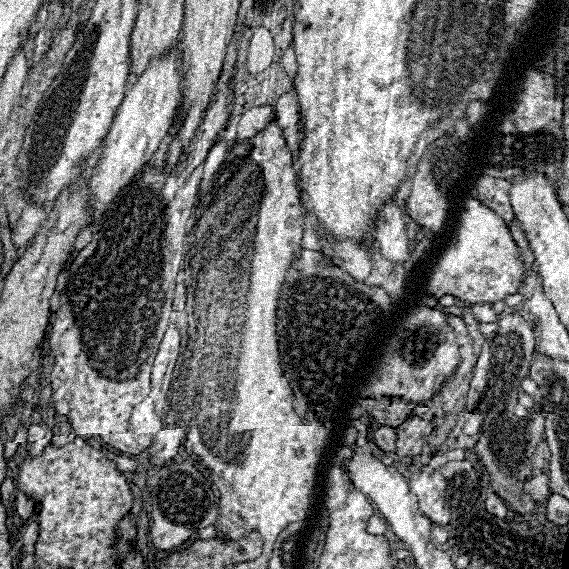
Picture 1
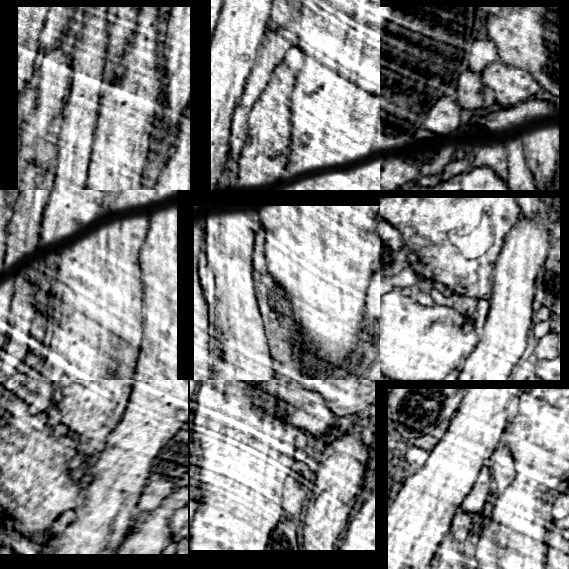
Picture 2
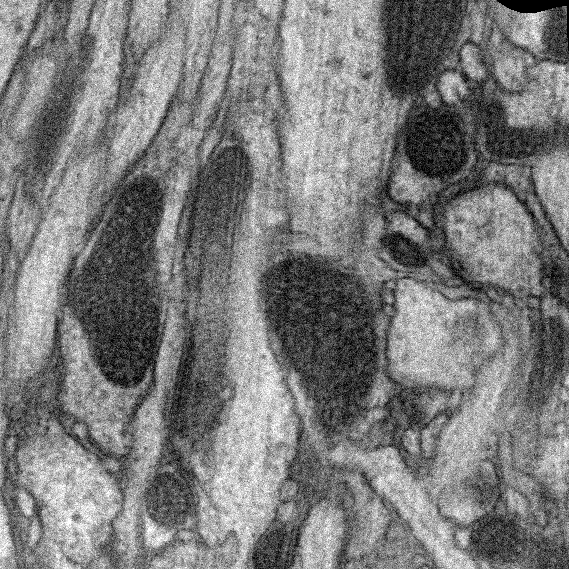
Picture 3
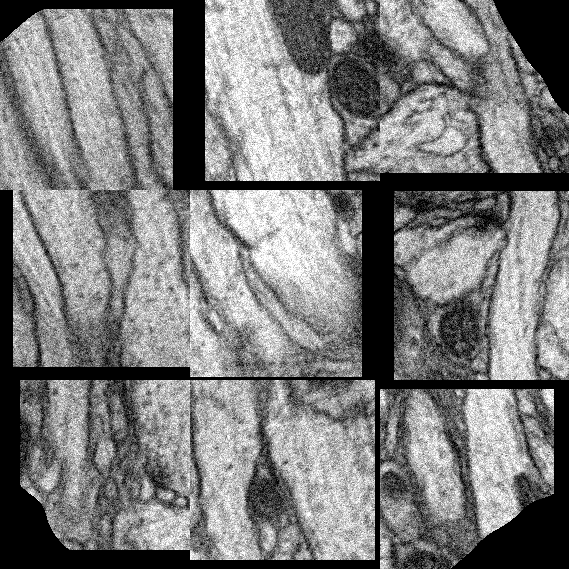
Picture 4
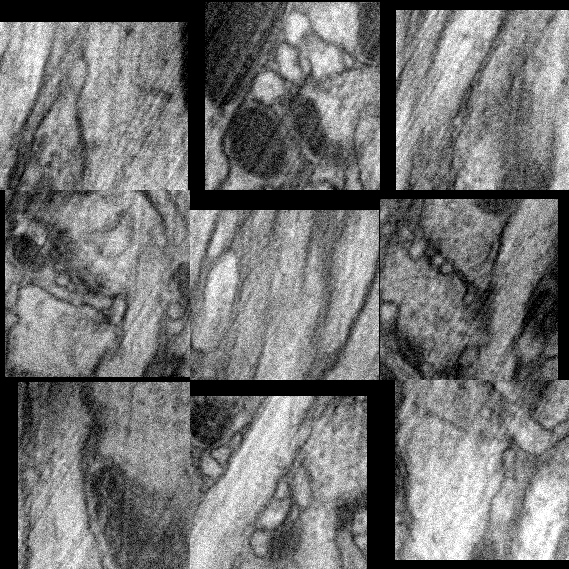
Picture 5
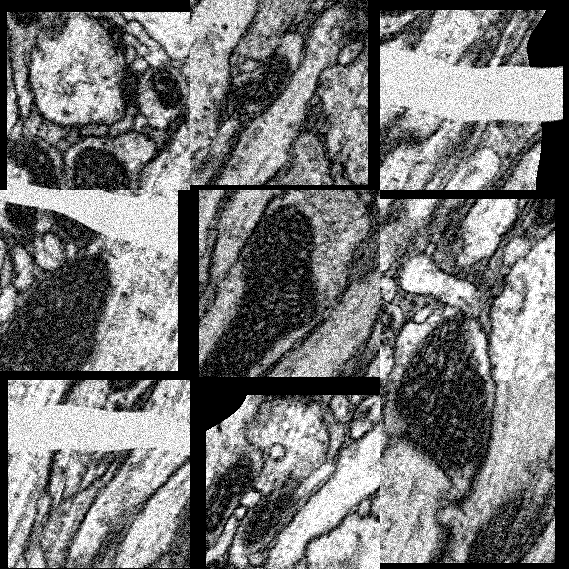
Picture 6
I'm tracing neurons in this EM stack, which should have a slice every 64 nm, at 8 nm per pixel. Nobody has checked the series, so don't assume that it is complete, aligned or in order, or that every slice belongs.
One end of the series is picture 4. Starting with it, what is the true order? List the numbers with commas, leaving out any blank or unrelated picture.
4, 2, 5, 6, 3, 1

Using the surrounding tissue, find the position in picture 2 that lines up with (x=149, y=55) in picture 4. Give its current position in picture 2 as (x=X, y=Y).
(x=302, y=39)

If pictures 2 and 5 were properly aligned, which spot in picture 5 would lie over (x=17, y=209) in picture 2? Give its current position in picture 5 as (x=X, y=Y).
(x=420, y=27)

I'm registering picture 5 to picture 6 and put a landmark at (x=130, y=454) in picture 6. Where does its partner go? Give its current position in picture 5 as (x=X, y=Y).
(x=17, y=156)

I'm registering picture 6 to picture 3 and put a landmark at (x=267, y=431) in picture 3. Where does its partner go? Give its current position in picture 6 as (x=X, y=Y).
(x=516, y=327)

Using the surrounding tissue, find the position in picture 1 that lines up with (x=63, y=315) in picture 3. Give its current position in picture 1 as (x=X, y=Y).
(x=58, y=305)

